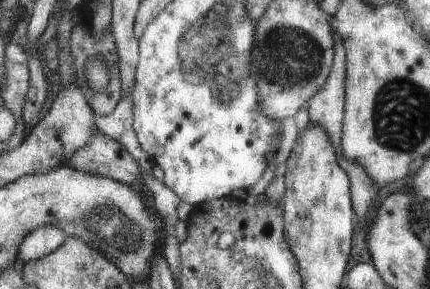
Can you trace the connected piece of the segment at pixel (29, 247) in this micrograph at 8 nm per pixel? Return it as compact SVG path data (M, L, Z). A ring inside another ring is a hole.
M44 226L31 233L20 248L20 259L27 264L29 261L39 260L68 241L67 235L56 226Z

